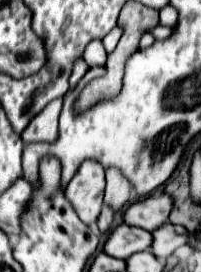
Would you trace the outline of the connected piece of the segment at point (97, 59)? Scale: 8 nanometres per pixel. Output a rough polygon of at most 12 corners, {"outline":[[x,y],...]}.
{"outline":[[99,39],[87,45],[83,59],[89,67],[105,65],[107,53]]}

